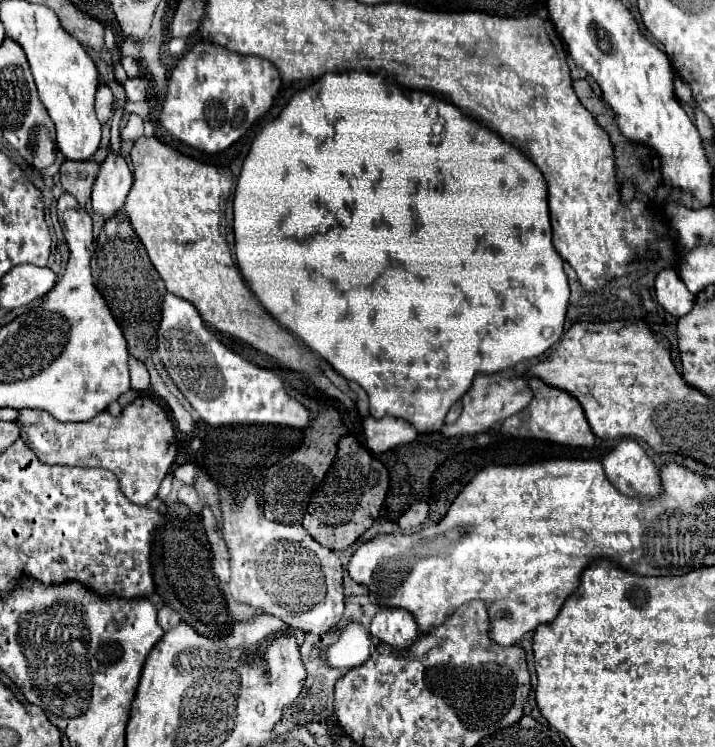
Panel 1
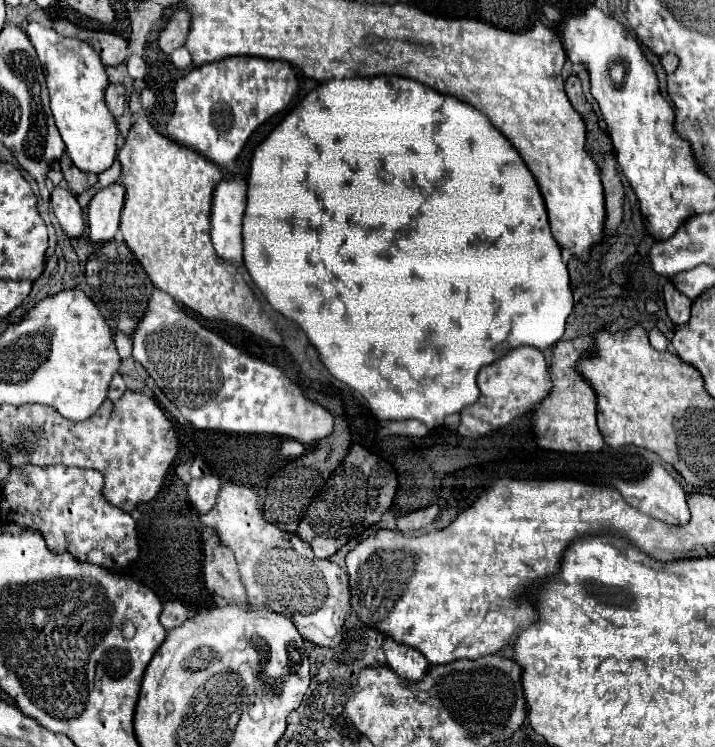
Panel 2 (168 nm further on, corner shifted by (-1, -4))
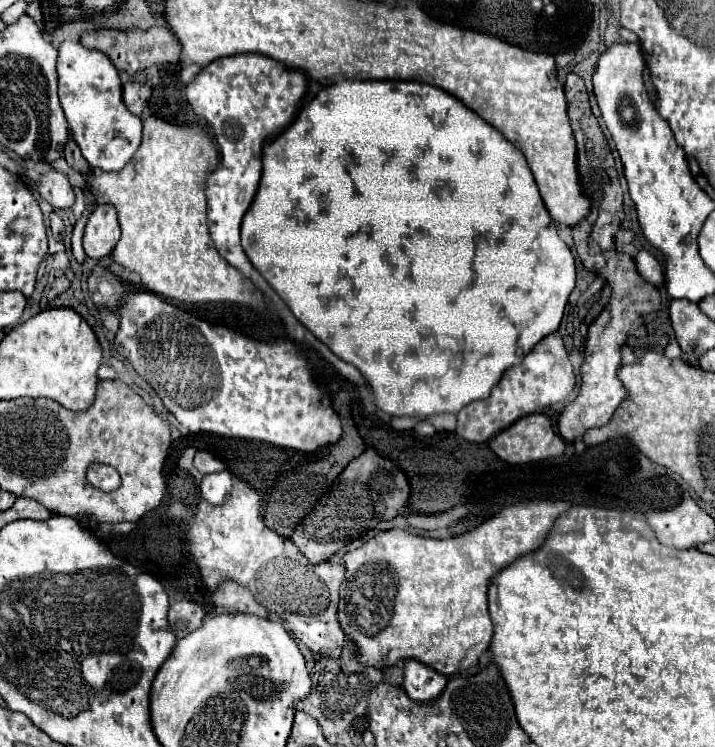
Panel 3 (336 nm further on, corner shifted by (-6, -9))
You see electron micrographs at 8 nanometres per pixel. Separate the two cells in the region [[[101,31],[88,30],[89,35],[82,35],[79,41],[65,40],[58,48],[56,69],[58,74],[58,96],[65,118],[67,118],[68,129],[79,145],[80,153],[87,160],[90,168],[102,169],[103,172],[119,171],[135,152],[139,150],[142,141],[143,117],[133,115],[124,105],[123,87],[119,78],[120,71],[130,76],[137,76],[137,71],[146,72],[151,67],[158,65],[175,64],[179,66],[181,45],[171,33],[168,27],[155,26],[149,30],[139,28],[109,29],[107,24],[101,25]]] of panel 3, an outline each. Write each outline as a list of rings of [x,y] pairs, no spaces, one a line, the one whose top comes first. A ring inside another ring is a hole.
[[[107,24],[101,25],[101,31],[88,30],[89,35],[82,35],[81,43],[88,49],[97,49],[111,59],[112,65],[119,71],[124,71],[130,76],[137,76],[137,71],[146,72],[151,67],[158,68],[158,65],[175,64],[179,66],[181,45],[171,33],[168,27],[155,26],[149,30],[139,28],[129,28],[122,30],[121,28],[109,29]]]
[[[65,40],[58,48],[56,69],[60,104],[67,118],[69,132],[75,138],[76,145],[79,145],[84,160],[87,160],[90,168],[102,169],[103,172],[119,171],[139,150],[143,130],[143,117],[133,115],[124,105],[120,71],[112,65],[105,53],[88,49],[79,41],[72,40]]]

